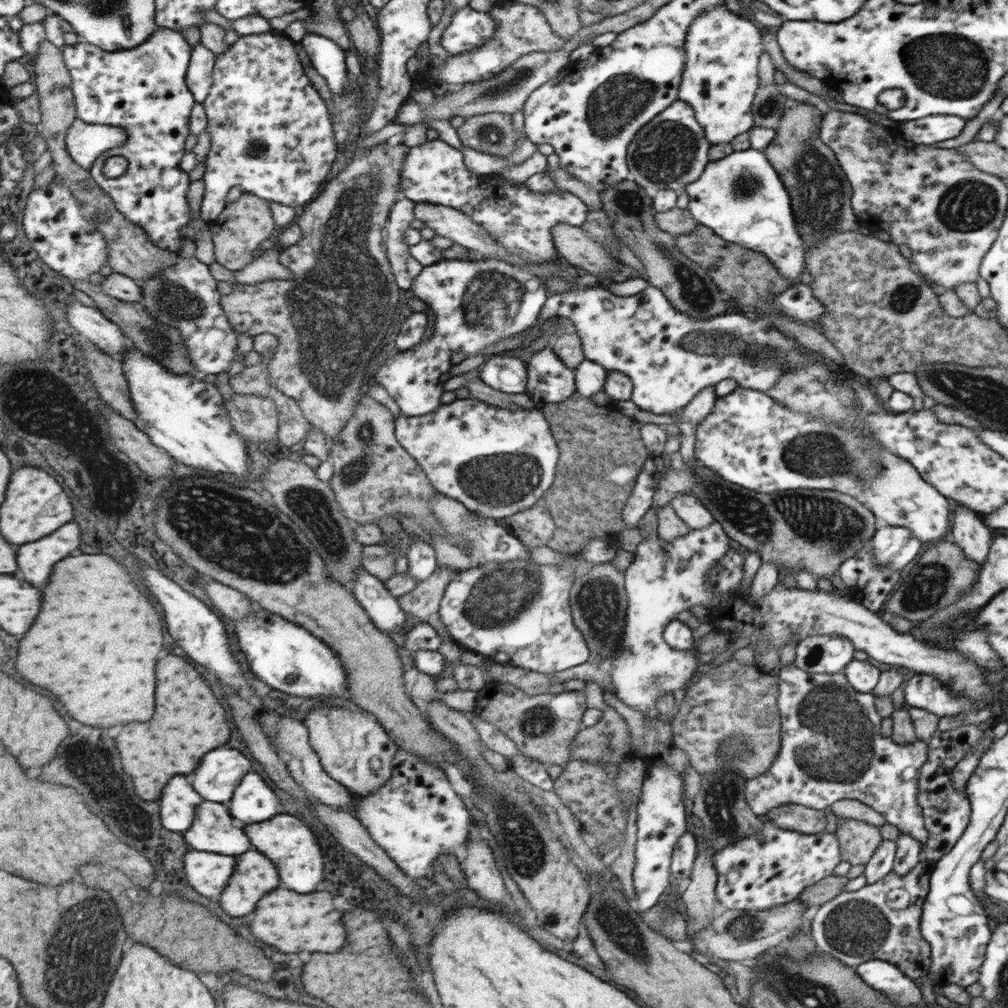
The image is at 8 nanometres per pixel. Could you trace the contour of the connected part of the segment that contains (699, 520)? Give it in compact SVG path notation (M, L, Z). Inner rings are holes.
M678 493L678 496L674 497L669 504L691 530L708 527L714 522L714 515L690 493Z

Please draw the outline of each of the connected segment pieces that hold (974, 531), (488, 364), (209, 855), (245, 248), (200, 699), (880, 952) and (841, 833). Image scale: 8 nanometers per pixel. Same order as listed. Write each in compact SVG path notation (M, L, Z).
M952 502L949 538L964 550L968 560L981 565L988 558L993 538L991 529L980 521L979 515L960 502Z
M519 353L490 355L479 367L482 382L494 390L508 394L524 393L528 387L528 371L526 363L519 359Z
M190 852L186 856L186 875L190 884L204 896L220 898L230 886L238 868L238 856L222 856L214 852Z
M244 192L233 203L226 205L222 215L210 222L212 241L214 244L215 262L239 271L256 260L256 250L262 248L266 240L270 240L278 228L272 201L260 197L254 192Z
M168 656L160 662L158 716L144 724L128 724L118 738L128 774L136 780L138 794L146 800L160 800L166 786L178 774L192 774L200 768L206 754L232 740L228 710L218 700L206 678L182 656Z
M922 860L906 876L894 871L889 872L874 884L865 884L859 890L852 892L844 891L826 904L820 905L810 927L810 936L813 937L818 950L852 968L858 967L863 962L878 959L894 964L911 979L927 976L932 964L931 944L922 933L922 916L927 896L931 892L932 874L934 874L934 864Z
M847 818L834 833L842 849L842 861L852 866L866 865L883 842L880 827L852 818Z

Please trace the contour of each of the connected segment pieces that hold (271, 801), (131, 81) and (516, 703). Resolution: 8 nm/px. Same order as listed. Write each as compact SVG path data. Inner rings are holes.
M254 772L243 780L236 800L232 799L232 814L244 822L256 824L272 820L280 814L282 802L276 790L268 783L268 779L262 778L259 773Z
M162 27L156 31L155 35L152 36L152 38L148 40L147 43L141 44L138 48L132 48L130 50L108 52L96 44L84 41L82 41L80 44L77 44L76 46L68 44L64 46L65 59L73 76L73 89L78 105L78 118L92 124L106 123L111 126L124 128L124 130L128 132L128 141L122 147L114 147L113 149L106 151L101 156L101 158L94 163L93 168L90 169L92 176L94 176L96 182L98 182L98 184L104 188L104 190L106 190L110 196L112 196L114 202L117 204L117 207L124 214L126 214L126 216L132 220L132 222L135 222L136 224L142 226L142 228L146 229L146 232L150 234L150 239L154 242L155 246L158 246L160 249L166 251L178 253L181 253L185 240L188 240L188 237L186 234L184 234L184 230L186 230L188 226L192 225L192 218L194 218L194 216L192 216L192 214L194 214L194 212L192 212L192 206L190 206L190 202L188 202L188 192L190 192L190 186L192 186L192 174L186 170L183 170L184 156L186 156L188 153L188 138L190 138L190 135L192 134L192 114L194 114L194 108L196 108L196 102L198 102L195 94L190 88L190 85L188 85L188 72L190 70L192 56L194 56L194 49L192 48L193 45L191 44L191 41L187 39L187 36L184 35L182 31L166 27ZM120 155L130 159L130 171L125 176L122 176L118 179L108 177L105 169L107 159L111 159L114 156ZM170 168L172 168L172 170L176 168L181 171L180 176L176 176L176 174L174 174L174 178L180 178L180 180L178 180L178 184L174 184L174 187L164 182L164 172L166 172L166 170L170 170Z
M491 680L479 690L475 714L498 726L525 756L537 759L546 766L564 766L571 760L571 742L580 731L586 709L586 695L582 691L566 691L554 696L528 696L524 690L510 683Z

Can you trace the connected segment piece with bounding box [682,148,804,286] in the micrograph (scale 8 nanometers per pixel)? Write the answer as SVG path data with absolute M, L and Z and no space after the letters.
M750 148L735 151L724 158L711 161L699 180L688 184L682 191L688 194L687 209L699 221L699 224L712 229L723 240L766 256L771 264L776 266L778 273L790 281L790 286L798 285L792 284L792 280L798 278L798 274L802 272L804 241L797 234L796 218L792 212L790 196L788 196L778 172L772 167L770 159L764 152Z

